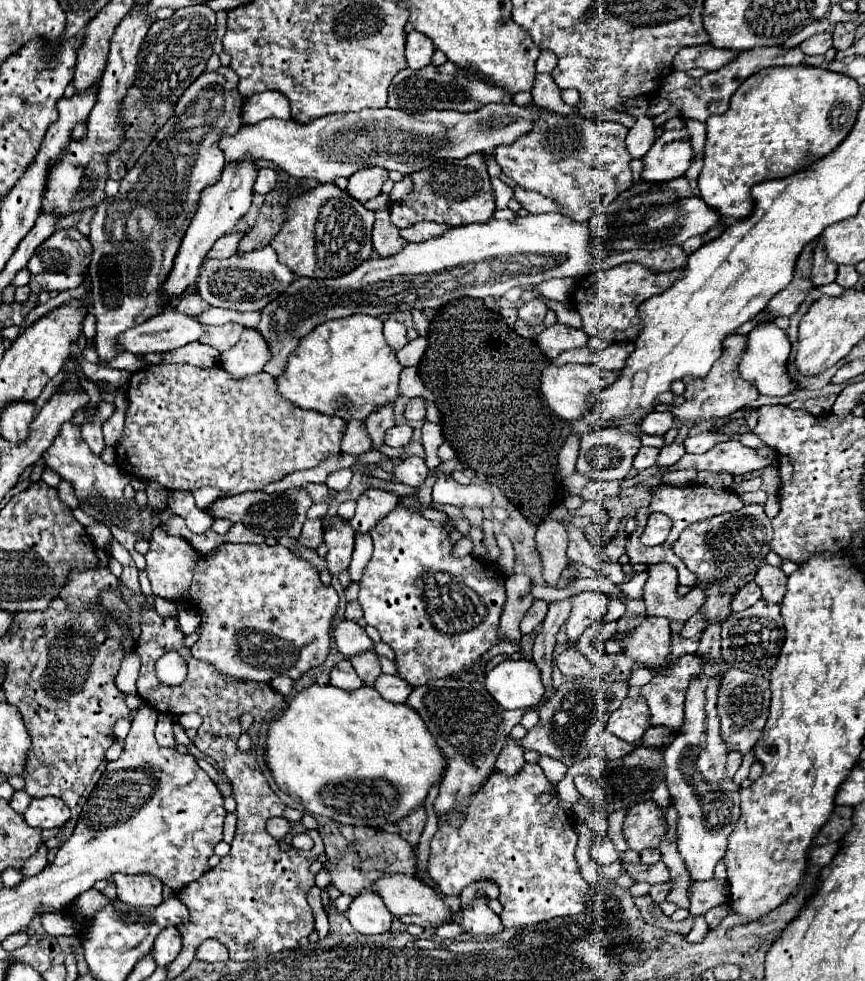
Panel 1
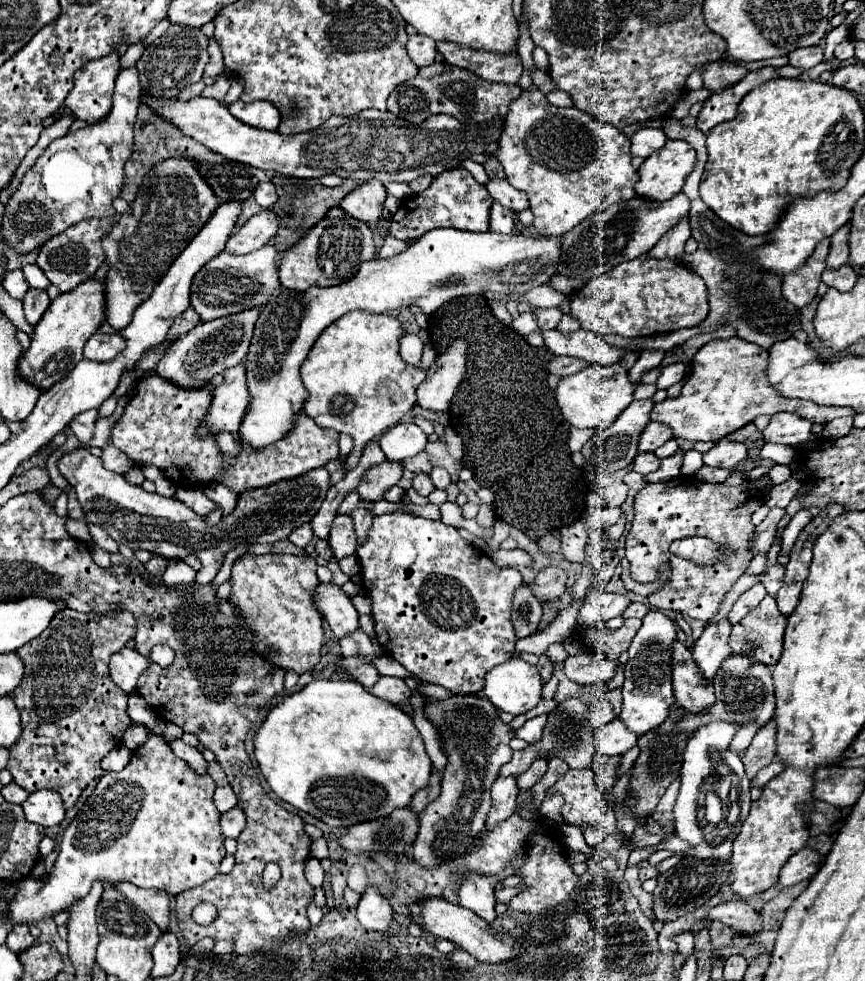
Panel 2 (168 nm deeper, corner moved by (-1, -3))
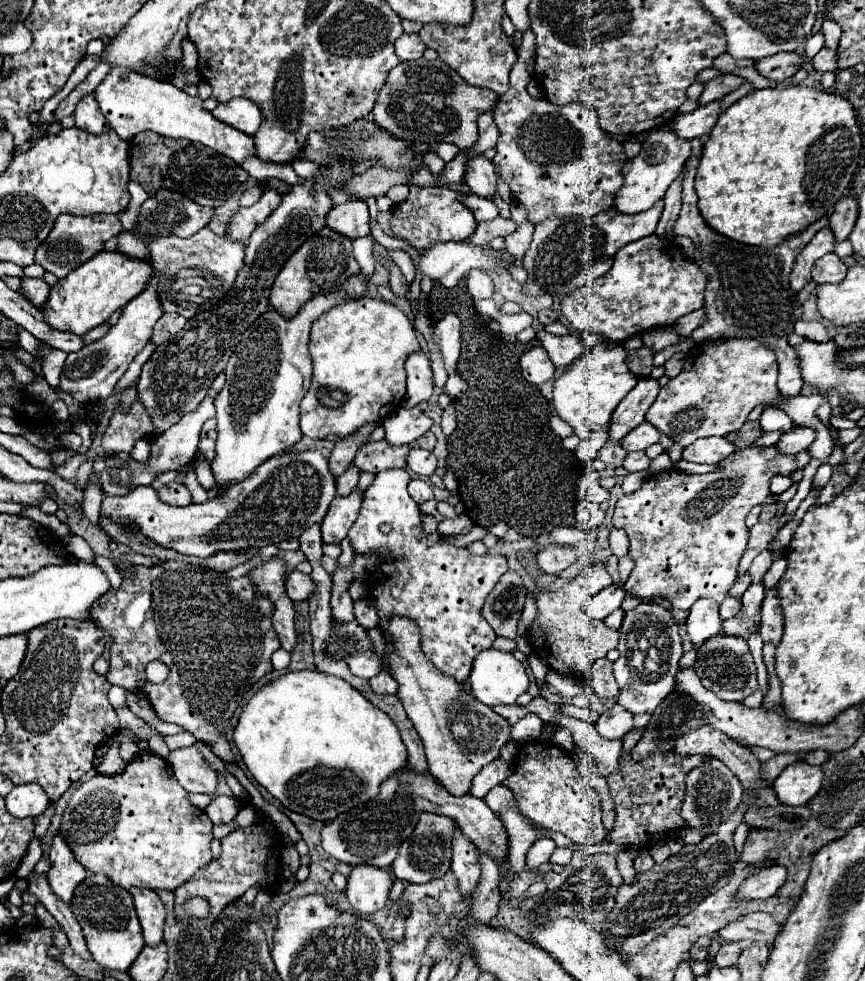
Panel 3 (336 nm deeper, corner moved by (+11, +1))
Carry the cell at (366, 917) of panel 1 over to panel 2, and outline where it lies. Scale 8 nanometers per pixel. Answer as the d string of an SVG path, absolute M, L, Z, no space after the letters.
M369 885L357 905L357 919L369 931L385 931L393 919L393 907L377 887Z

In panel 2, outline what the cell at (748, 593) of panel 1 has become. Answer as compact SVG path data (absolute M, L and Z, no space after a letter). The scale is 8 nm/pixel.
M757 583L755 587L751 587L749 591L745 591L745 593L735 601L735 605L733 605L733 609L729 611L727 619L729 619L733 625L739 623L751 609L755 609L755 605L759 605L759 601L761 601L765 595L767 595L765 587L763 587L761 583Z

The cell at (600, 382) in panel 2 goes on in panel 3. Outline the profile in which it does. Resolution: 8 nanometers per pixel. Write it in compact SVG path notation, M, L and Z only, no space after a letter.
M599 343L585 351L561 377L555 379L553 387L553 407L555 413L569 423L581 439L577 457L583 463L591 463L599 449L607 441L609 419L619 401L637 385L637 377L627 369L627 351L619 343Z

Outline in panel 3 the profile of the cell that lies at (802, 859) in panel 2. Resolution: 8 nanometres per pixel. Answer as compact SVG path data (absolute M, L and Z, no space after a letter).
M771 865L761 869L759 875L747 879L739 887L739 899L765 899L769 895L775 895L779 887L787 879L787 869L783 865Z

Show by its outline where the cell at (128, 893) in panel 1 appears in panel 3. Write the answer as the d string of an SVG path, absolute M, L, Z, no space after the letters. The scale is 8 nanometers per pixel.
M129 889L141 927L145 943L157 945L163 941L163 923L165 923L165 907L159 895L153 889Z

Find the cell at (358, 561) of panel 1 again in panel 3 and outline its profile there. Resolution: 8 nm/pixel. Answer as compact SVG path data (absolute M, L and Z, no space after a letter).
M353 465L337 479L337 495L339 497L347 497L349 493L353 493L357 489L357 481L359 481L359 471L353 469Z

